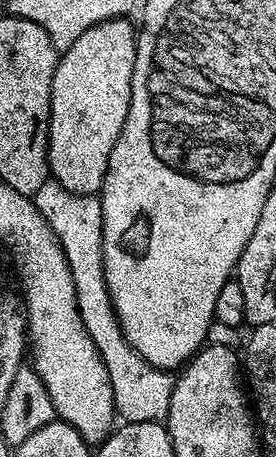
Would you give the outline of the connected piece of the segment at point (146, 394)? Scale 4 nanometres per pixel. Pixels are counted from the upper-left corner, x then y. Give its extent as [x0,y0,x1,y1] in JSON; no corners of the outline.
[31,181,175,423]

